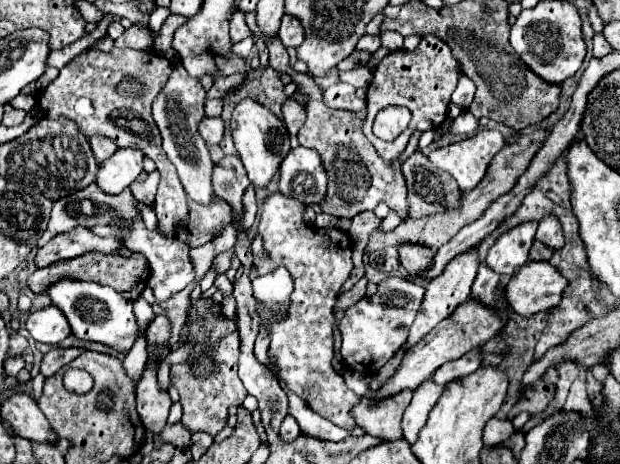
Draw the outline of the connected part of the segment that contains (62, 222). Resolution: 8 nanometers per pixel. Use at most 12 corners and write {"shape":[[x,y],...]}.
{"shape":[[96,184],[52,202],[48,240],[76,226],[140,218],[130,188],[110,196]]}

